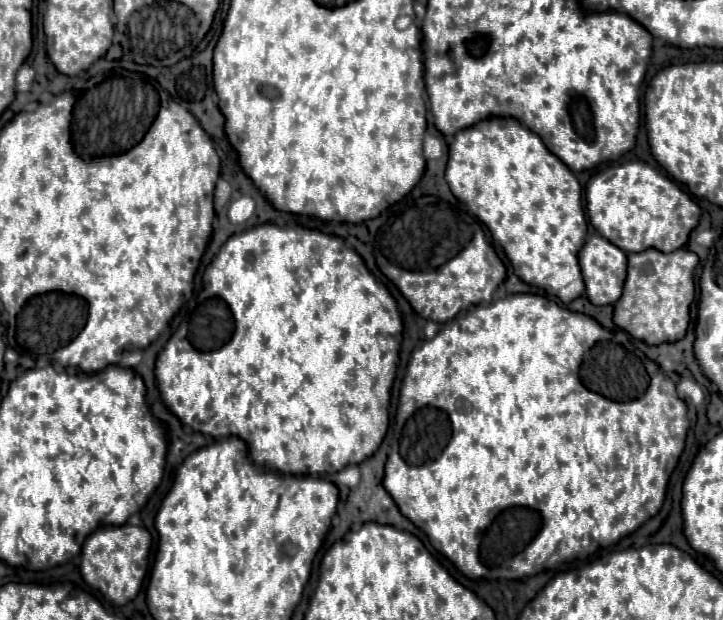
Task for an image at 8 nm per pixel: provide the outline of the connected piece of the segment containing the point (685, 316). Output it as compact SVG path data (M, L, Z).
M679 248L669 254L663 254L659 250L629 253L627 280L623 286L623 294L615 304L613 322L621 330L649 346L681 340L689 326L689 306L695 296L693 284L695 266L697 254L685 248Z

